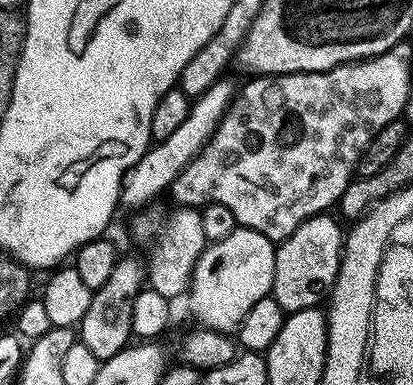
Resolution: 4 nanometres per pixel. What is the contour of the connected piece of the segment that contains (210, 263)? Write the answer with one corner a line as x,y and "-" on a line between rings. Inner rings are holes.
240,227
227,239
214,241
206,248
193,272
191,292
187,297
187,301
193,304
194,315
202,321
200,324
206,330
212,330
217,335
236,334
240,330
243,319
247,319
251,307
255,307
255,303
259,303
273,292
277,251
278,246
274,242
268,241
267,238
255,231

